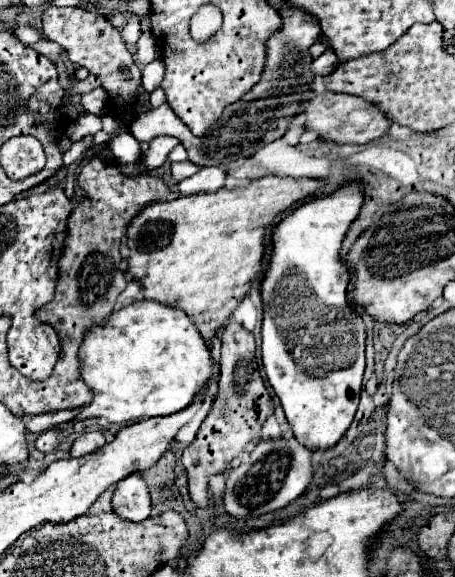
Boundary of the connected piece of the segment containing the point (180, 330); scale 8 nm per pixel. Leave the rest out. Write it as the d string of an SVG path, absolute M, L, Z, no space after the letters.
M138 300L114 310L104 324L90 328L80 344L78 360L80 374L94 392L94 400L83 407L74 420L52 426L38 436L36 448L44 454L54 452L64 428L76 422L106 418L112 424L124 424L180 412L194 400L194 394L218 374L216 360L188 316L182 310L154 300Z

